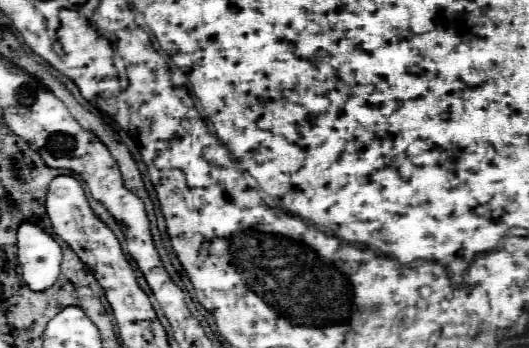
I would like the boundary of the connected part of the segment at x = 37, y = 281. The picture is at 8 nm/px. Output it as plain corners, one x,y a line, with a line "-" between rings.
31,216
17,228
17,260
31,290
47,290
59,278
61,246
45,232
41,220

